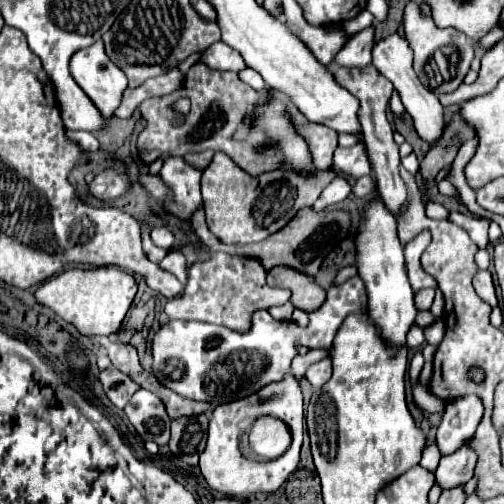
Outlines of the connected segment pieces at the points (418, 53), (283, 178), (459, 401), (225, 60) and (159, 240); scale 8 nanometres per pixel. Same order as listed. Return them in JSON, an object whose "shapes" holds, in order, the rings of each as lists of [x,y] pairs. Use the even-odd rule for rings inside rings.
{"shapes":[[[[409,2],[405,6],[403,24],[405,24],[407,42],[415,54],[413,70],[419,76],[419,80],[423,82],[423,86],[427,86],[429,90],[439,92],[439,94],[457,90],[459,84],[463,82],[463,78],[469,70],[469,64],[473,60],[473,54],[475,54],[471,38],[467,38],[463,32],[459,32],[455,28],[437,28],[431,18],[421,16],[417,2]],[[435,52],[437,52],[437,62],[435,62]]],[[[215,152],[211,164],[203,170],[201,176],[201,194],[207,214],[207,226],[223,244],[245,246],[261,242],[271,234],[279,232],[303,206],[311,206],[333,178],[335,174],[331,170],[315,172],[313,176],[271,170],[253,178],[237,164],[233,164],[227,154]]],[[[463,396],[447,402],[443,420],[437,428],[437,448],[441,456],[455,452],[475,434],[475,428],[483,416],[483,404],[475,396]]],[[[223,42],[211,44],[211,46],[201,54],[199,62],[207,62],[207,66],[217,68],[217,70],[233,70],[233,72],[239,72],[239,70],[245,68],[243,58],[241,58],[233,48],[229,48],[229,46],[223,44]]],[[[153,228],[151,230],[151,240],[159,248],[171,248],[173,246],[173,234],[167,228]]]]}

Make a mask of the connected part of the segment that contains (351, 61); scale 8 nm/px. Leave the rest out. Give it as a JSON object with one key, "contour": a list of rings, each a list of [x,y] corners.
{"contour":[[[373,28],[361,30],[357,36],[353,36],[341,52],[335,54],[337,66],[369,66],[371,64],[371,44],[373,44]]]}

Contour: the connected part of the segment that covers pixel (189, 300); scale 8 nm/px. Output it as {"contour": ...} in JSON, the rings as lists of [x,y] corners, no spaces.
{"contour":[[[227,253],[211,254],[211,262],[205,266],[191,266],[189,278],[183,294],[165,304],[169,318],[181,320],[203,320],[211,324],[221,324],[231,330],[247,332],[251,328],[251,314],[255,310],[269,310],[273,306],[285,304],[289,300],[289,290],[269,288],[265,282],[265,270],[255,258],[233,256]]]}

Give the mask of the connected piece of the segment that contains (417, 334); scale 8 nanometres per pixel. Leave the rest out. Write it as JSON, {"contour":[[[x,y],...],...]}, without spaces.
{"contour":[[[413,324],[413,326],[411,326],[411,330],[407,332],[407,346],[409,346],[409,348],[413,348],[413,350],[417,350],[417,348],[421,348],[423,344],[425,344],[423,330],[419,330],[419,326],[417,326],[417,324]]]}

